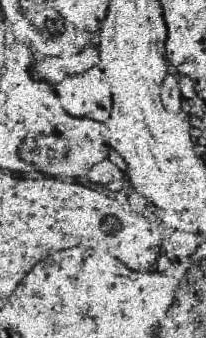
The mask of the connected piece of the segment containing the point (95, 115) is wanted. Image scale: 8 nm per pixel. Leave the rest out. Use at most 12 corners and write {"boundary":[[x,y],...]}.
{"boundary":[[99,69],[69,77],[55,91],[69,115],[109,119],[111,93]]}

